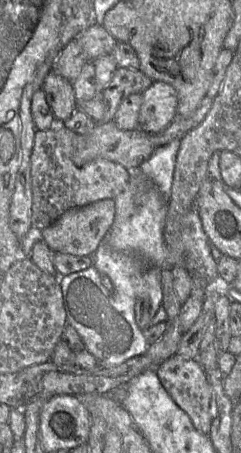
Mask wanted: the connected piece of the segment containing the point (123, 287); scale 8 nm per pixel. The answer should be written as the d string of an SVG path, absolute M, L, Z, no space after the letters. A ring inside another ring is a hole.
M109 231L99 243L92 255L94 266L71 275L60 277L60 286L63 294L64 308L66 311L67 324L71 325L82 339L85 349L91 353L104 368L111 368L121 365L127 360L145 354L149 343L142 330L135 320L135 304L137 296L143 292L145 286L145 275L157 269L155 259L151 255L140 252L136 249L114 250L109 242ZM101 274L105 274L114 286L114 293L107 296L104 293L106 288L101 283Z

